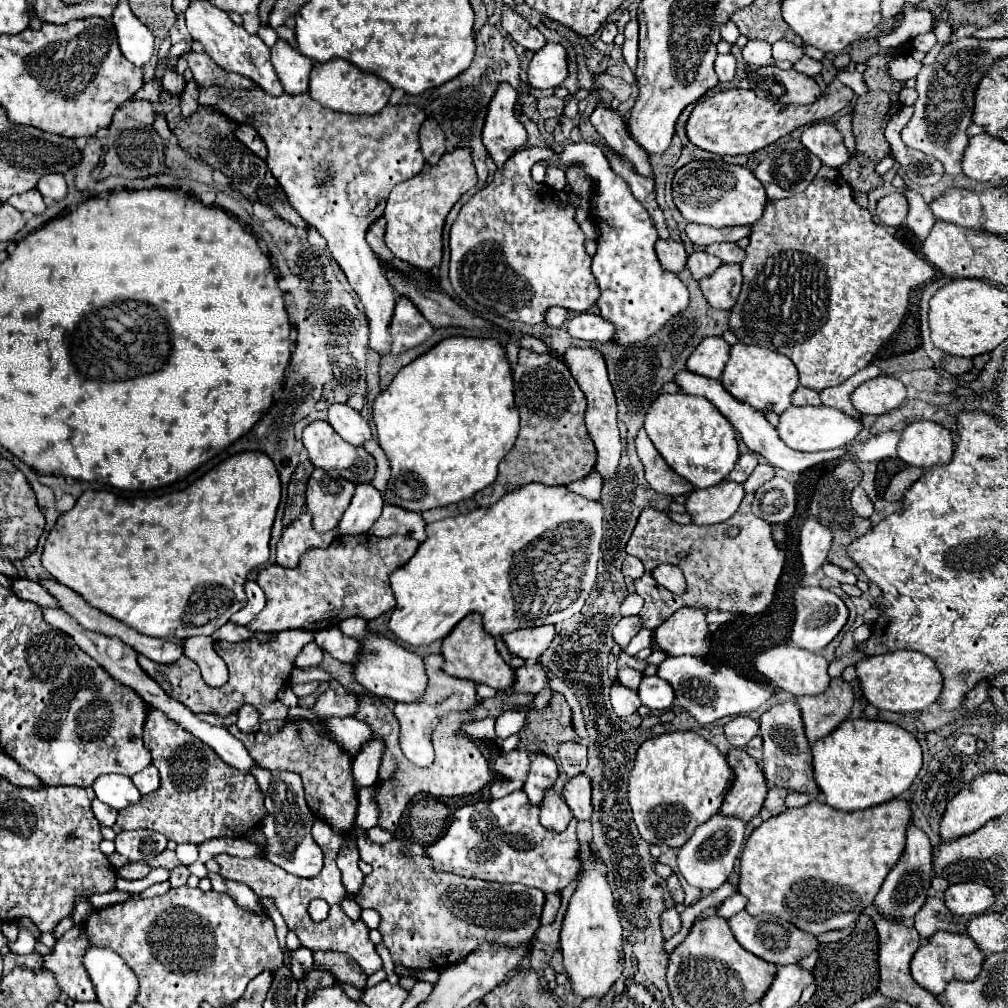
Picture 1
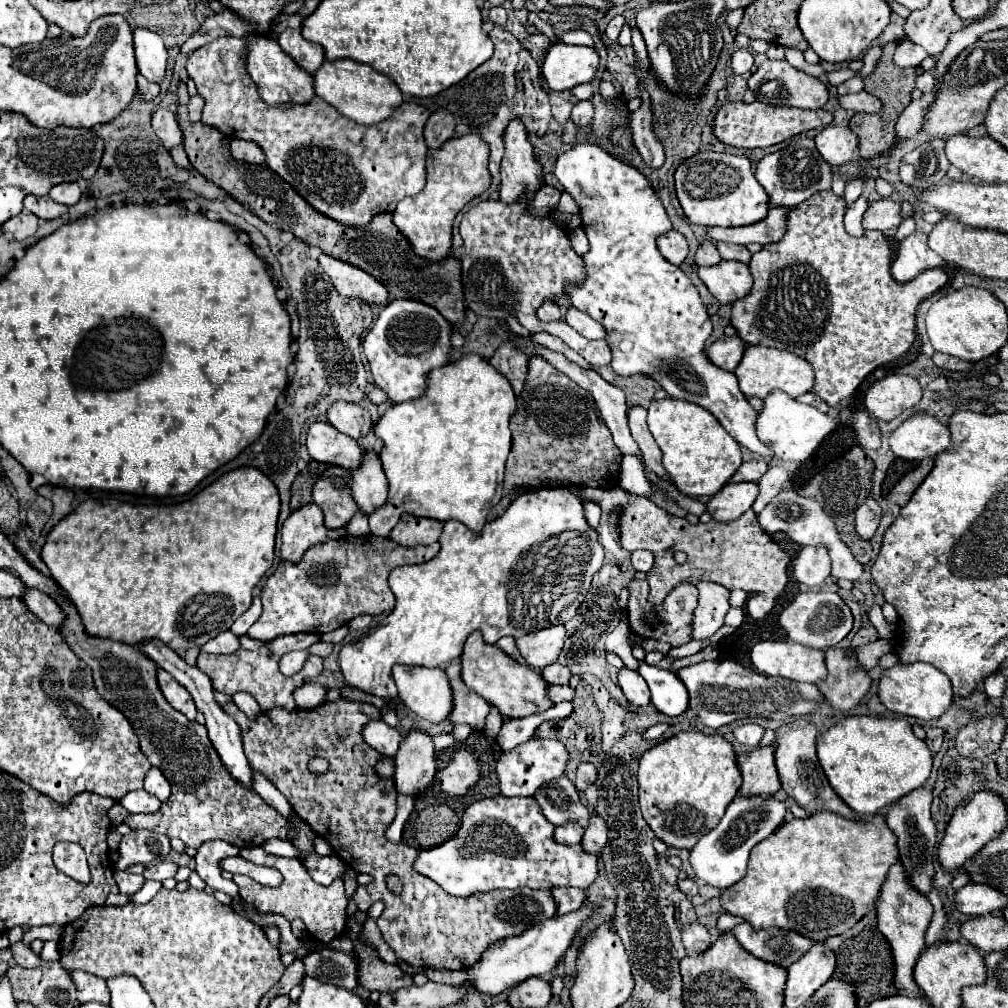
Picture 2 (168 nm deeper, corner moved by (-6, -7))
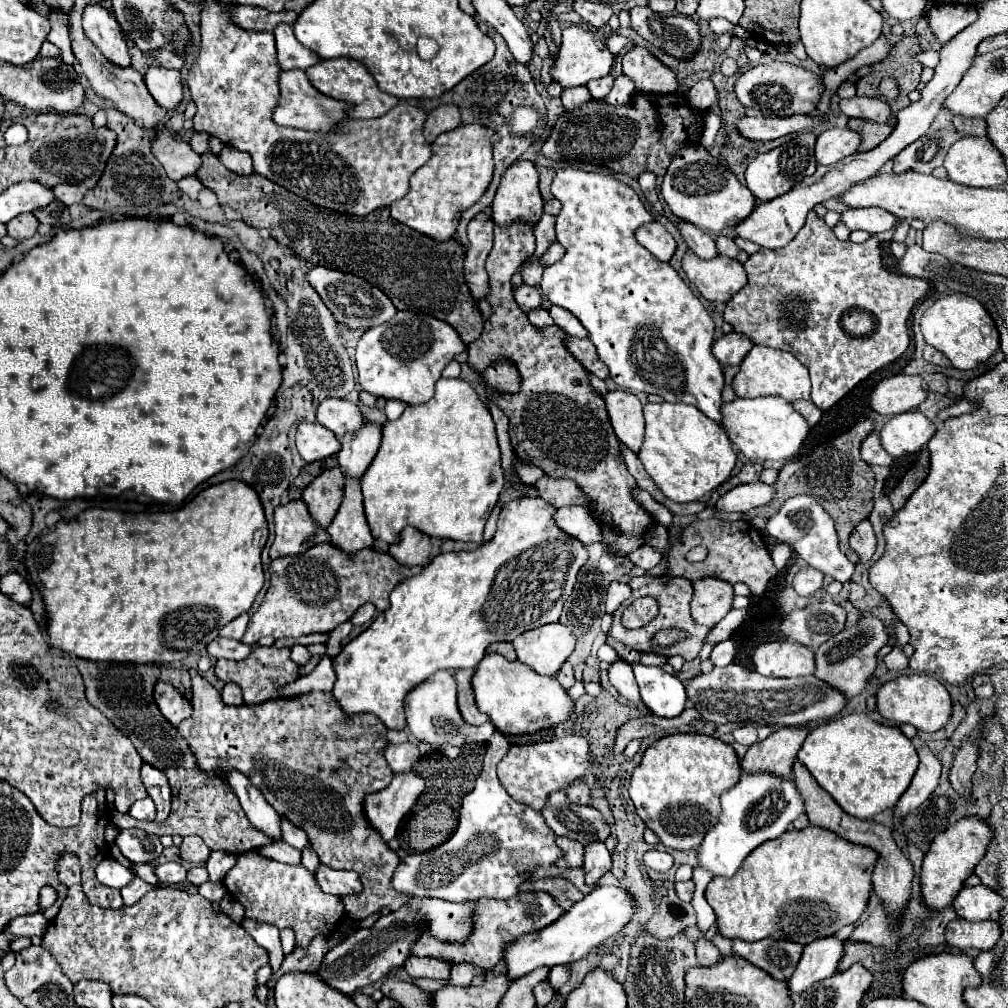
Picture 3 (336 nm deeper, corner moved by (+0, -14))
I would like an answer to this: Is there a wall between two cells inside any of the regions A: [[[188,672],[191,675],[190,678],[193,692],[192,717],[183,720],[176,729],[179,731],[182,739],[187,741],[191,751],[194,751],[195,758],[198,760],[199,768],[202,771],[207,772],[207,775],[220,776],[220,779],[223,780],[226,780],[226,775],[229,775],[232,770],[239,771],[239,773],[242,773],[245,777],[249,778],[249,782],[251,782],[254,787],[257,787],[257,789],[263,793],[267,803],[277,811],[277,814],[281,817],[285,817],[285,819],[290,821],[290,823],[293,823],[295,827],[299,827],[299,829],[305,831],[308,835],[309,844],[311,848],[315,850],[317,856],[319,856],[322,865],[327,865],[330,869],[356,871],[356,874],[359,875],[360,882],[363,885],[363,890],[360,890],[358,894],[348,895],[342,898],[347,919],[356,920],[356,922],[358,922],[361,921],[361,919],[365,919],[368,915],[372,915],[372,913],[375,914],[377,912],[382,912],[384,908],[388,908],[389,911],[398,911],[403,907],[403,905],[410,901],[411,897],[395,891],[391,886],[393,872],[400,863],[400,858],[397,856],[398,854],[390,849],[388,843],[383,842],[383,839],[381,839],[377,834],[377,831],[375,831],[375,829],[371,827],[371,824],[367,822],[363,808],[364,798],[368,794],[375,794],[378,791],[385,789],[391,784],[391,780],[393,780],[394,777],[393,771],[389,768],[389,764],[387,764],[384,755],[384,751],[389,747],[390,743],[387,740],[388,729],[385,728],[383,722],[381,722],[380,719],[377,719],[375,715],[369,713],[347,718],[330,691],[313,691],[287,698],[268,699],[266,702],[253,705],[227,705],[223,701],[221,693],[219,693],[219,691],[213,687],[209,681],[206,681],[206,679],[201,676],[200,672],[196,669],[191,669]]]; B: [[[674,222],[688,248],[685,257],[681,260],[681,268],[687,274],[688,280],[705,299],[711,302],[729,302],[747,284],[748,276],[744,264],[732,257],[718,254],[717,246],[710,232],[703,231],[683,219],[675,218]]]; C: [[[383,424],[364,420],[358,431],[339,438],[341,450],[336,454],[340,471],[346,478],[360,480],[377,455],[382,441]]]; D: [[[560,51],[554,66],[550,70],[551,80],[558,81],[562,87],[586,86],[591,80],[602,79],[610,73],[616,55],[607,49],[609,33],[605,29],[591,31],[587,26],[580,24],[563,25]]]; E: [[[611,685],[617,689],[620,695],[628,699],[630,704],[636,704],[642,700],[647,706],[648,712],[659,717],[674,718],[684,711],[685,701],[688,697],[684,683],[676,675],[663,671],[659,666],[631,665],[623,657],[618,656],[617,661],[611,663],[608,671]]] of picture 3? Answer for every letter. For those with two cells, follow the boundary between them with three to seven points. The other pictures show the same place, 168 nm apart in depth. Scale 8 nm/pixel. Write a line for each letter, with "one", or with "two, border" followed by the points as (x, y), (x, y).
A: one
B: two, border (688, 250), (690, 249), (699, 257), (706, 259), (712, 258), (717, 254)
C: one
D: one
E: two, border (632, 665), (631, 670), (641, 699)

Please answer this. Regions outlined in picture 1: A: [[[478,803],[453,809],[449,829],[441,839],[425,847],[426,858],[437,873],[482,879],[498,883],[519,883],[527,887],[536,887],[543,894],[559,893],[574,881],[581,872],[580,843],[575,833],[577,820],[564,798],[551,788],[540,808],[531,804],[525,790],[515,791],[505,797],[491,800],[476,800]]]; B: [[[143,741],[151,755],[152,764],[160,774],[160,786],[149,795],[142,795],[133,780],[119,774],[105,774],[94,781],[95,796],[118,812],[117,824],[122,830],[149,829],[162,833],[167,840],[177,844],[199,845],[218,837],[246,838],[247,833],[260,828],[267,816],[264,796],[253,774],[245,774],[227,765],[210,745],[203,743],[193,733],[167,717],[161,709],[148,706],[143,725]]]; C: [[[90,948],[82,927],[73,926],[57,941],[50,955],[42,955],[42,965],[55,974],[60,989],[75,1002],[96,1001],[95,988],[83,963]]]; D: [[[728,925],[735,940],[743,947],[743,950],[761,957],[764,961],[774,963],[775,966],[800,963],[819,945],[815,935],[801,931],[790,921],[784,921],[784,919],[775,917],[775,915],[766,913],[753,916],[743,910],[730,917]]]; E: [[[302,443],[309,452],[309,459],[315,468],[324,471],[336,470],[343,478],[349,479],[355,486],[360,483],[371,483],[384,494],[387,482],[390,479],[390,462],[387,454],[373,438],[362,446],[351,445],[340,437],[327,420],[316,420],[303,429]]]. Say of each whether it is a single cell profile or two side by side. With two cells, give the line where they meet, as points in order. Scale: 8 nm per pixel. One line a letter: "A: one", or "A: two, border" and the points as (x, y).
A: two, border (540, 808), (540, 823), (546, 829), (552, 831), (562, 831), (573, 817)
B: two, border (142, 795), (137, 803), (127, 805), (119, 811)
C: one
D: one
E: two, border (362, 445), (373, 457), (375, 463), (371, 482)

